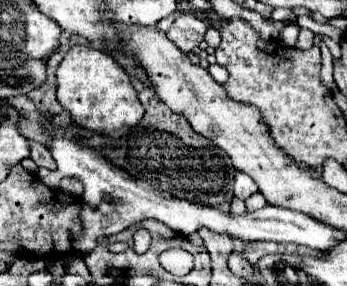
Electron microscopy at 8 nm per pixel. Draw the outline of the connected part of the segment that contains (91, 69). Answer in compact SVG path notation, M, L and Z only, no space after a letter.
M76 45L62 59L58 71L58 101L70 111L72 121L88 131L100 131L110 137L126 135L144 115L130 75L104 49Z

